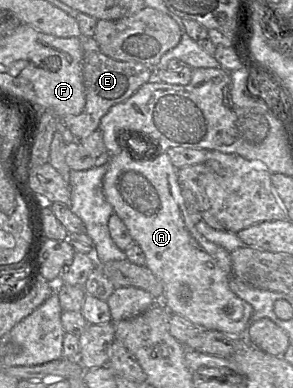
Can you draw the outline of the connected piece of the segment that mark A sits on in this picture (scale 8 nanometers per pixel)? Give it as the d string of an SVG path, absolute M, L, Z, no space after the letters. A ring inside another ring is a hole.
M124 136L120 140L119 137L118 145L120 152L112 155L107 163L103 192L114 213L126 225L134 243L143 250L145 266L161 282L162 304L170 313L184 317L200 329L219 331L231 337L243 337L250 325L253 308L234 294L229 287L232 278L230 252L207 240L197 231L196 225L191 220L178 181L178 169L174 167L166 152L153 154L151 146L144 138Z

